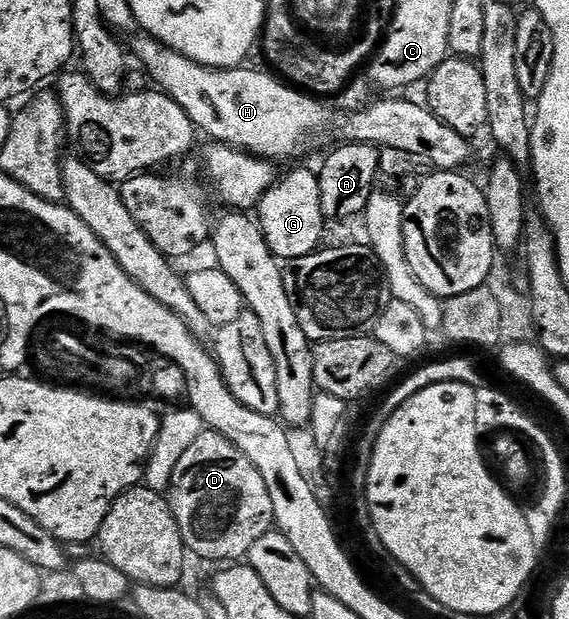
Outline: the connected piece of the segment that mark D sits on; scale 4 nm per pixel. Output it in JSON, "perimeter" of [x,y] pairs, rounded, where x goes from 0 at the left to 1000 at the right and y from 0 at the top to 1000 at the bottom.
{"perimeter":[[[373,696],[353,698],[350,709],[343,709],[343,716],[329,722],[329,729],[322,729],[315,748],[308,748],[293,808],[327,889],[360,906],[422,908],[436,901],[448,876],[462,871],[462,864],[482,853],[476,800],[469,800],[469,780],[462,780],[462,767],[455,767],[448,748],[441,748],[441,742],[434,742],[434,735],[427,735],[427,729],[413,722],[413,716]]]}

